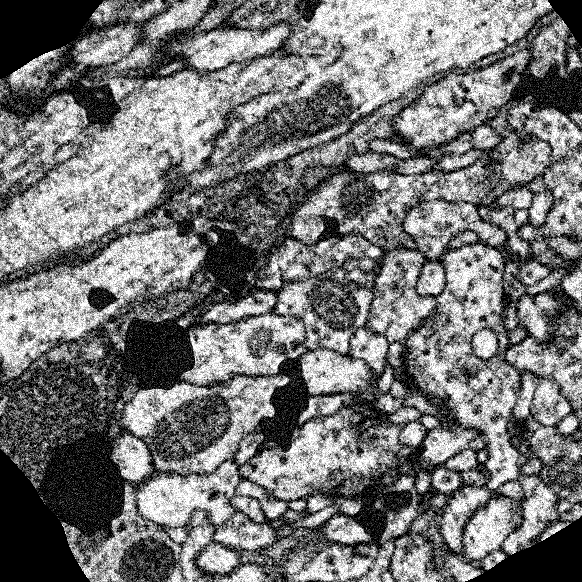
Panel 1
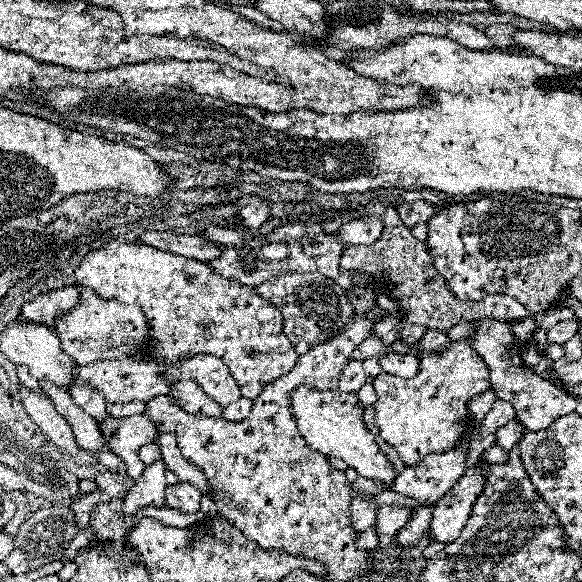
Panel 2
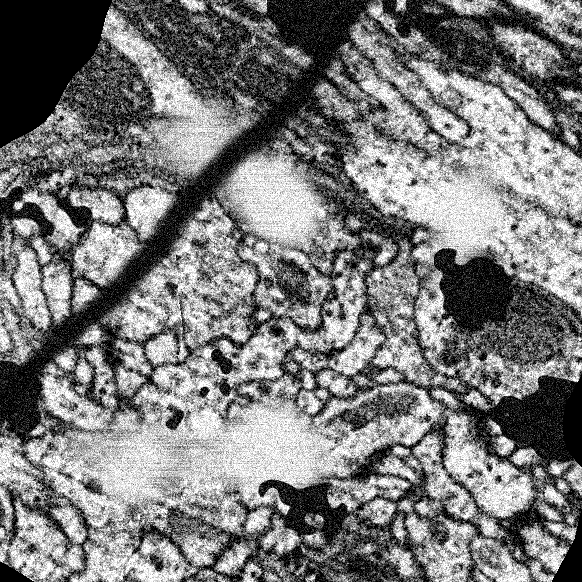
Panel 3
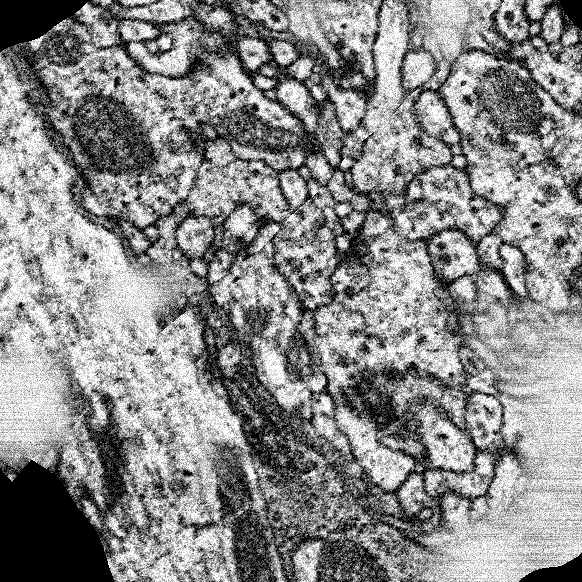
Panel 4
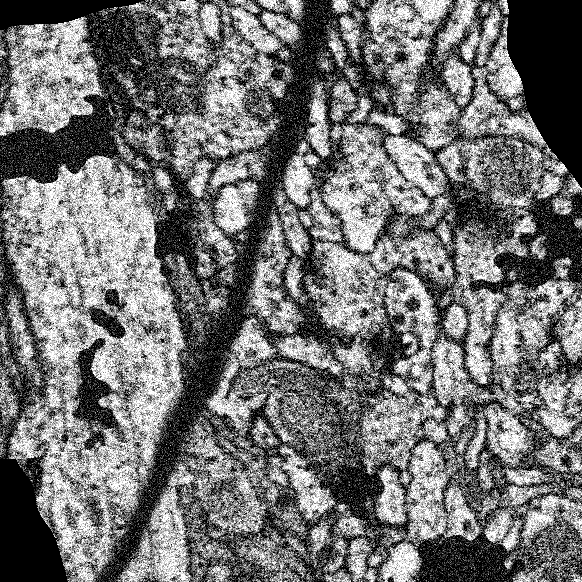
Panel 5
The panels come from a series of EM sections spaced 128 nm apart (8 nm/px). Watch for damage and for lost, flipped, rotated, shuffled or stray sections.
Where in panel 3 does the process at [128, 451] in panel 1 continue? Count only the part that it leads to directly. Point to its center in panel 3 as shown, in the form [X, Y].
[101, 205]

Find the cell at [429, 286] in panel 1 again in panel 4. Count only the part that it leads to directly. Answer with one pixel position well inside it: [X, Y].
[295, 188]

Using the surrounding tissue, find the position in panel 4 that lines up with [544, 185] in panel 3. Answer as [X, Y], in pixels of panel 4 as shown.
[12, 246]

